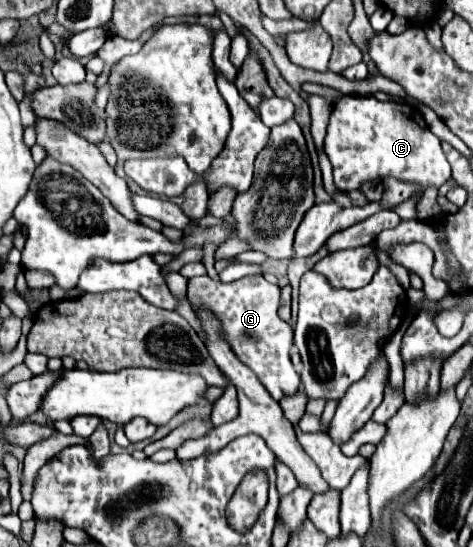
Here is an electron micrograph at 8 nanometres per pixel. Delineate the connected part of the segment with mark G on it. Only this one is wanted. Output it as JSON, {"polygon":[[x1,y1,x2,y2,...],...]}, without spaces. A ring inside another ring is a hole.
{"polygon":[[205,276,189,278,187,302,197,312,197,308,207,308,215,318,221,320,223,336,231,342,235,356,255,372,259,382,269,390,275,400,291,396,299,390,299,374,295,372,289,350,293,346,293,328,277,316,279,308,279,286,269,284,263,276,245,276,231,284]]}

